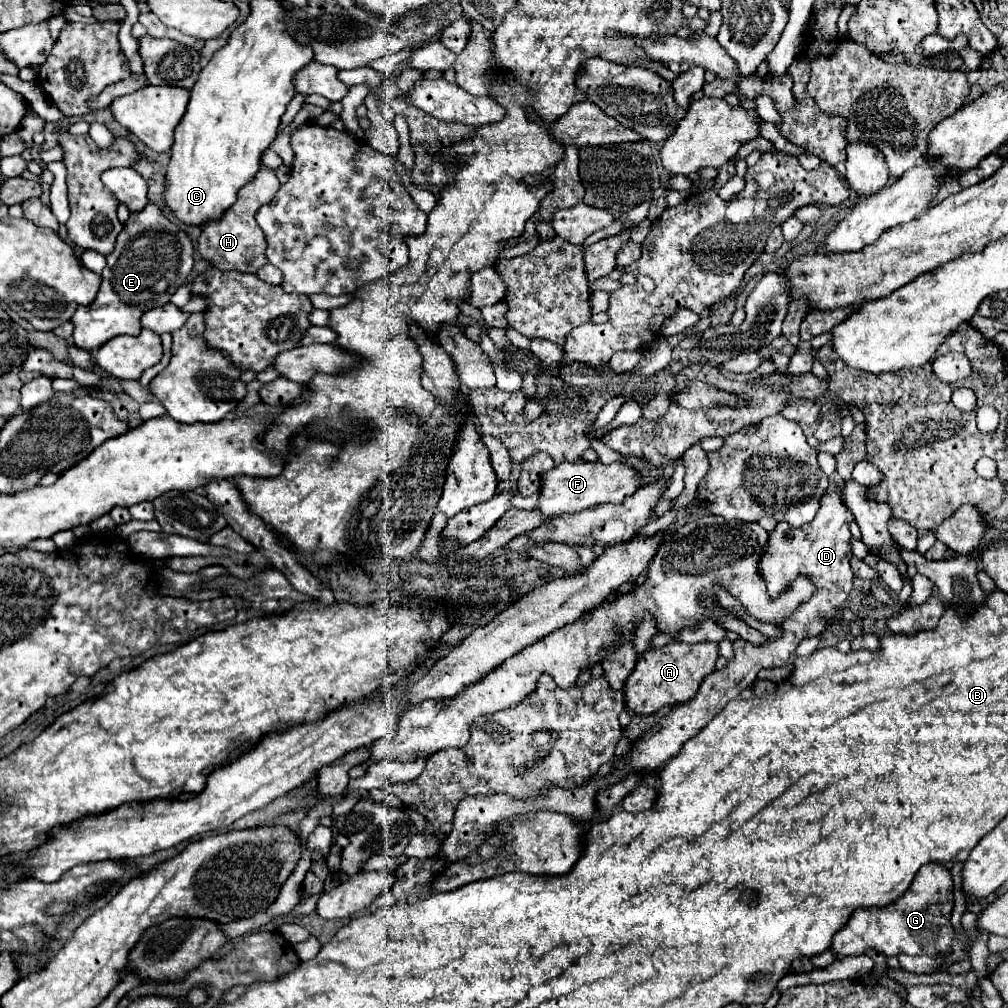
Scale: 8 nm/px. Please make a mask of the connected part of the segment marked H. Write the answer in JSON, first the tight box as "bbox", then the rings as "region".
{"bbox":[198,165,280,273],"region":[[[262,165],[258,169],[258,173],[254,175],[254,179],[238,191],[236,203],[230,209],[226,209],[220,219],[204,223],[200,239],[198,239],[200,255],[222,271],[256,273],[262,265],[266,265],[268,263],[268,259],[266,259],[266,235],[260,229],[260,225],[256,223],[254,215],[264,203],[268,203],[276,195],[278,187],[280,187],[280,183],[274,175],[274,169]]]}

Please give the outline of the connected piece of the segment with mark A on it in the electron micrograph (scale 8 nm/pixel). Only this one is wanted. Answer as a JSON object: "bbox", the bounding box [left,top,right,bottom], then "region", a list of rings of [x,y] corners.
{"bbox":[624,643,718,713],"region":[[[696,643],[682,647],[662,647],[654,651],[644,651],[632,675],[626,679],[624,701],[626,707],[634,713],[654,713],[664,705],[682,705],[688,703],[696,693],[706,675],[714,671],[714,663],[718,659],[718,643]]]}

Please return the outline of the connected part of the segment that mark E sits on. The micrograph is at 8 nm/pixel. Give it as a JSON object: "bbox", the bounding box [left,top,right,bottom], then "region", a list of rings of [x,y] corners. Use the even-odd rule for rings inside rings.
{"bbox":[72,203,194,351],"region":[[[148,203],[142,211],[132,211],[128,221],[124,223],[124,231],[116,239],[114,251],[106,257],[106,271],[110,271],[110,273],[102,271],[102,285],[100,285],[100,291],[98,291],[94,303],[90,303],[88,307],[78,307],[72,317],[72,323],[74,323],[72,337],[74,337],[76,347],[94,351],[94,349],[102,347],[106,341],[110,341],[112,337],[138,335],[142,331],[140,317],[154,307],[162,307],[162,305],[170,303],[174,291],[182,283],[188,281],[192,267],[194,267],[194,247],[192,247],[190,235],[186,231],[182,231],[176,223],[172,223],[168,219],[168,215],[156,203]]]}

